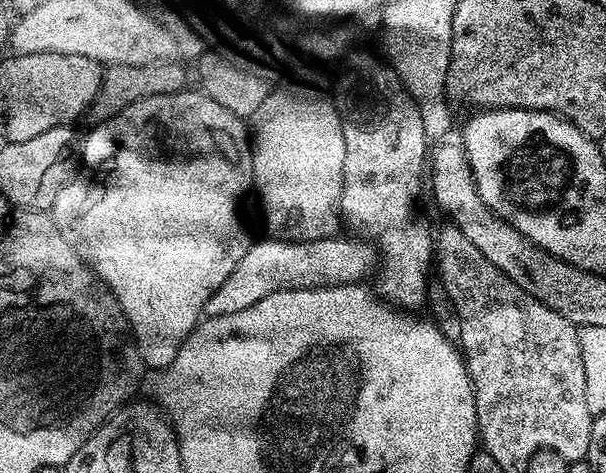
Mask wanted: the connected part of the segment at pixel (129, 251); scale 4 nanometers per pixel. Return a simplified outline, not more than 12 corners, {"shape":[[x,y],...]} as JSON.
{"shape":[[248,123],[90,127],[49,211],[166,368],[253,241]]}

